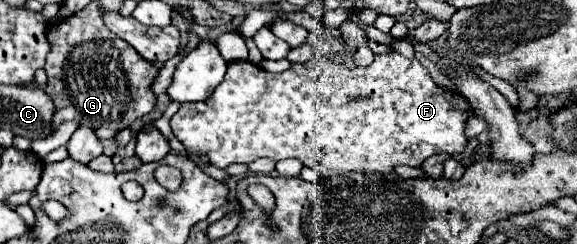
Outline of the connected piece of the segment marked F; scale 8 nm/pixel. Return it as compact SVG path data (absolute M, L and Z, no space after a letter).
M388 52L388 54L380 54L374 58L374 62L370 66L358 66L354 70L348 70L344 64L334 64L332 60L326 58L312 58L304 64L292 64L290 70L282 72L282 74L270 74L266 70L262 70L256 64L250 62L228 62L228 70L224 80L218 84L214 96L210 100L204 102L194 102L194 104L182 104L180 110L172 116L170 126L174 136L184 144L188 158L196 160L198 156L206 156L208 162L216 168L228 168L234 162L216 162L216 160L258 160L258 158L272 158L274 162L284 160L284 158L296 158L300 160L304 166L310 166L312 170L316 170L320 176L330 178L330 176L338 176L338 174L348 174L348 172L374 172L374 174L392 174L396 170L396 166L400 164L408 164L408 166L416 166L420 168L424 164L426 158L434 156L434 154L460 154L464 152L466 146L466 136L462 136L464 132L464 122L468 118L468 100L453 90L444 90L440 86L436 86L430 73L418 60L408 60L404 56L400 56L398 52Z

